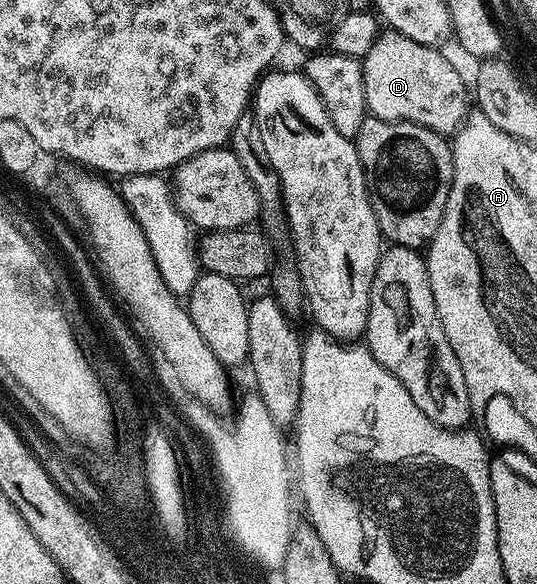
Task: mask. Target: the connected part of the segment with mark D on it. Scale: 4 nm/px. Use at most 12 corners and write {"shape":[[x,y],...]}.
{"shape":[[391,28],[362,59],[367,113],[455,135],[470,90]]}

